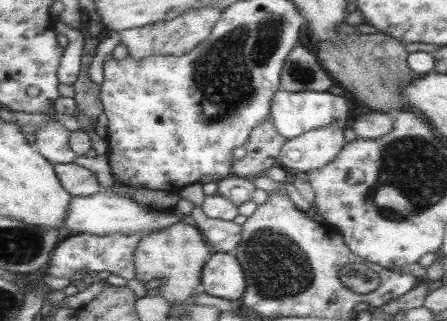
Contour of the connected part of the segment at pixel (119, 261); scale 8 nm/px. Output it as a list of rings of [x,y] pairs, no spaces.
[[[143,231],[143,233],[135,233],[134,235],[118,235],[117,233],[114,235],[90,235],[83,233],[66,237],[61,242],[58,241],[51,251],[46,273],[50,277],[70,278],[72,274],[86,268],[89,270],[89,274],[108,271],[116,277],[122,277],[125,280],[132,279],[134,278],[132,256],[136,242],[142,236],[152,232],[156,231]]]

